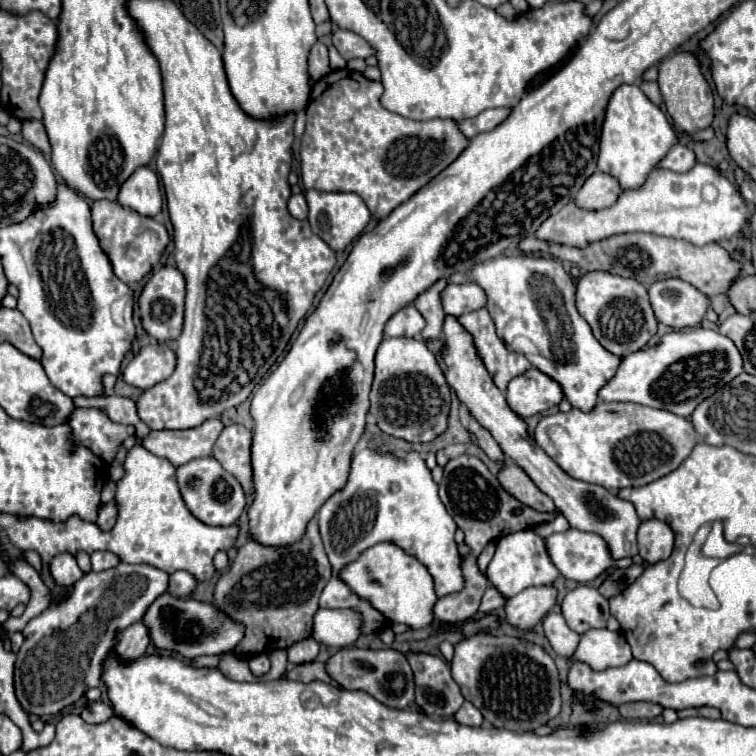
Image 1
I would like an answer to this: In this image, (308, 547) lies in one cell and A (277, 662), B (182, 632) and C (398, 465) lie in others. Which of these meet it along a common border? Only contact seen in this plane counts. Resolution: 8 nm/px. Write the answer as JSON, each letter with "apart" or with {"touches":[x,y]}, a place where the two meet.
{"A":{"touches":[277,648]},"B":{"touches":[232,620]},"C":{"touches":[326,556]}}

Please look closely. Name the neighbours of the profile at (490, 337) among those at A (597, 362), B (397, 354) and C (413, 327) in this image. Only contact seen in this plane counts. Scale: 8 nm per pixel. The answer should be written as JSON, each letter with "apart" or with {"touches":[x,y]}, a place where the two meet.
{"A":{"touches":[503,340]},"B":"apart","C":"apart"}

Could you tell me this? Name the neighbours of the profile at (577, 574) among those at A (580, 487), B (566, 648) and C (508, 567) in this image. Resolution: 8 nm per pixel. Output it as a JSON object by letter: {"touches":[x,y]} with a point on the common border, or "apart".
{"A":{"touches":[604,542]},"B":"apart","C":{"touches":[550,557]}}

